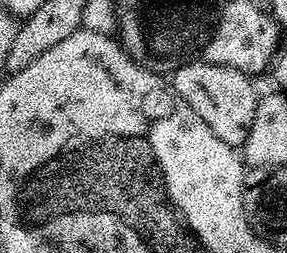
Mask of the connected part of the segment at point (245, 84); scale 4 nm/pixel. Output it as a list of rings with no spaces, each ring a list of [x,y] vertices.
[[[194,60],[190,64],[180,65],[172,73],[172,87],[176,95],[184,98],[204,123],[208,130],[220,138],[220,142],[228,142],[236,150],[248,138],[248,130],[252,126],[252,114],[256,114],[259,93],[254,92],[254,84],[249,75],[232,66],[220,66]]]

